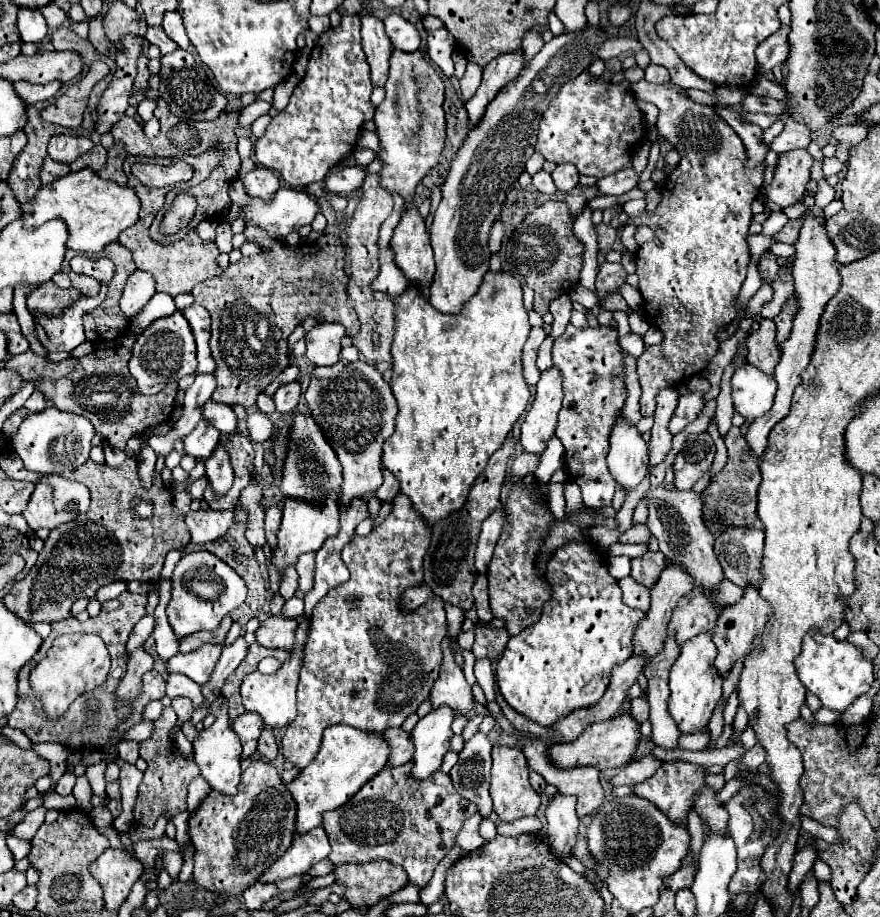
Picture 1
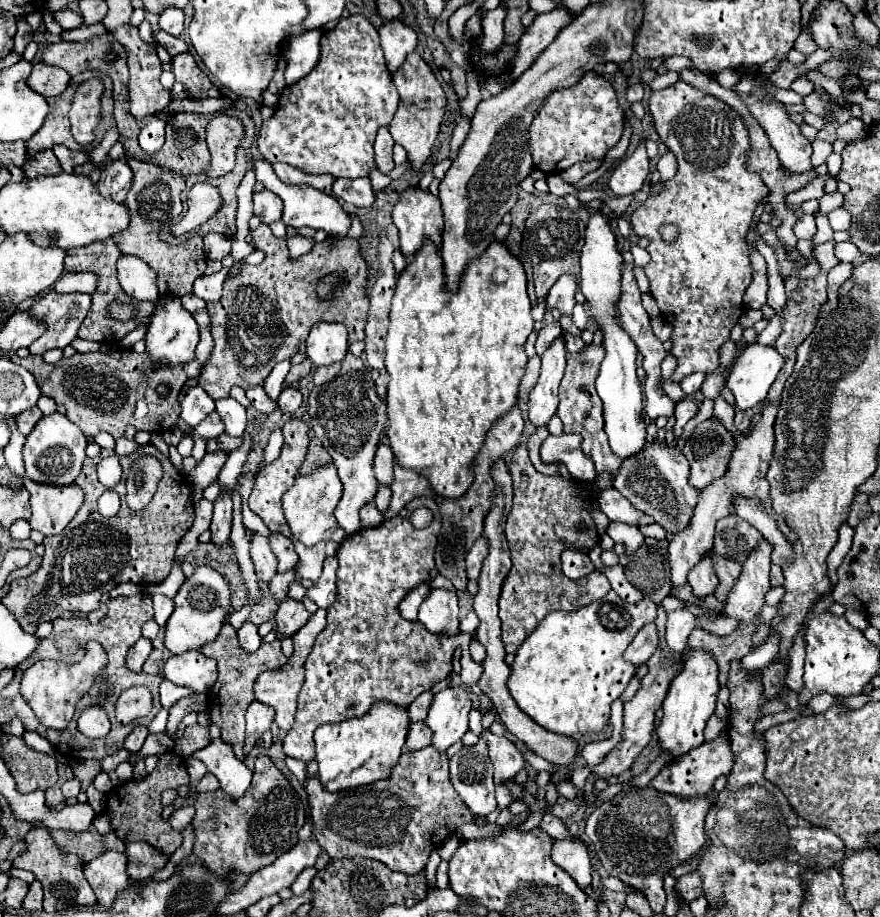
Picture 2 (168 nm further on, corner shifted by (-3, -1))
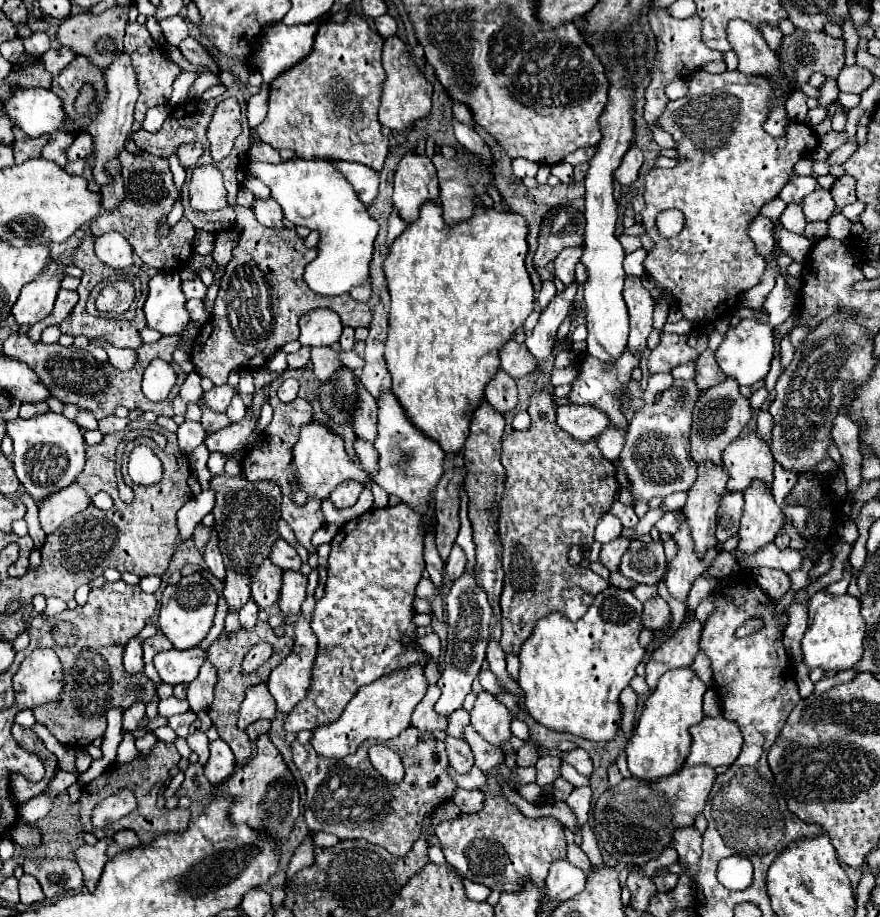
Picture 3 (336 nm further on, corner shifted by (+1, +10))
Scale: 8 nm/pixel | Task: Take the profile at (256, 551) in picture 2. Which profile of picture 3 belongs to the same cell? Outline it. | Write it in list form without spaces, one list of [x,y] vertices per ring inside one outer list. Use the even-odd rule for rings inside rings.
[[[266,560],[258,568],[258,574],[254,574],[252,598],[258,602],[262,610],[266,610],[278,602],[280,588],[282,588],[282,570],[278,570],[270,560]]]

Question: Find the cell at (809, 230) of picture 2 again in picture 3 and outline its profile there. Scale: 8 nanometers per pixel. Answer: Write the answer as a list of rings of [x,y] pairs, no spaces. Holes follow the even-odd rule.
[[[816,188],[812,194],[808,194],[804,198],[804,216],[808,222],[814,220],[828,220],[834,212],[836,204],[830,196],[830,190],[824,188]]]

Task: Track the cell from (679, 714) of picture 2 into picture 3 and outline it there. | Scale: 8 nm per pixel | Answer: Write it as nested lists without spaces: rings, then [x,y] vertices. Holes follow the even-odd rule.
[[[690,668],[670,670],[658,680],[656,690],[644,702],[644,710],[640,714],[636,730],[632,732],[632,738],[626,744],[626,760],[634,778],[654,782],[656,778],[660,780],[664,776],[670,776],[684,766],[692,744],[690,726],[698,724],[704,718],[704,692],[706,684],[698,680]]]

